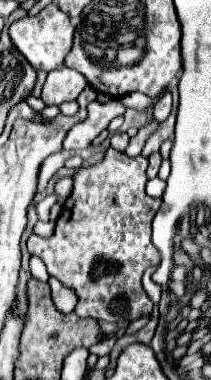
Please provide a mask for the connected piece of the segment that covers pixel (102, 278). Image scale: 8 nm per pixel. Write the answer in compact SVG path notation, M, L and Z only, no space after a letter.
M110 147L100 163L74 171L72 175L74 189L62 207L52 237L42 239L38 235L30 235L28 239L30 255L40 257L52 277L56 277L62 285L76 291L78 305L74 311L80 317L94 317L98 321L118 323L118 321L134 321L142 315L152 313L152 301L144 293L140 279L150 265L160 263L160 253L150 243L150 223L162 199L154 199L146 195L144 191L144 185L148 181L146 167L148 167L146 157L142 155L128 157L126 153Z

